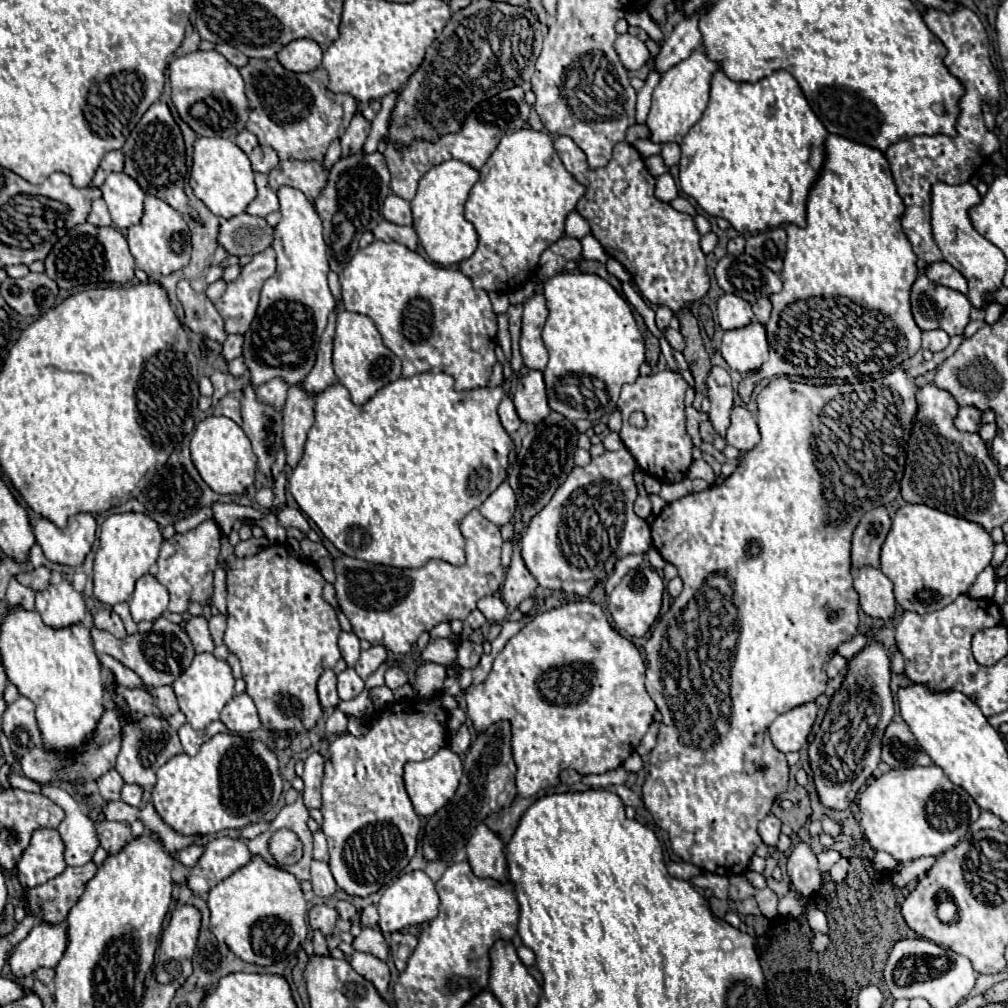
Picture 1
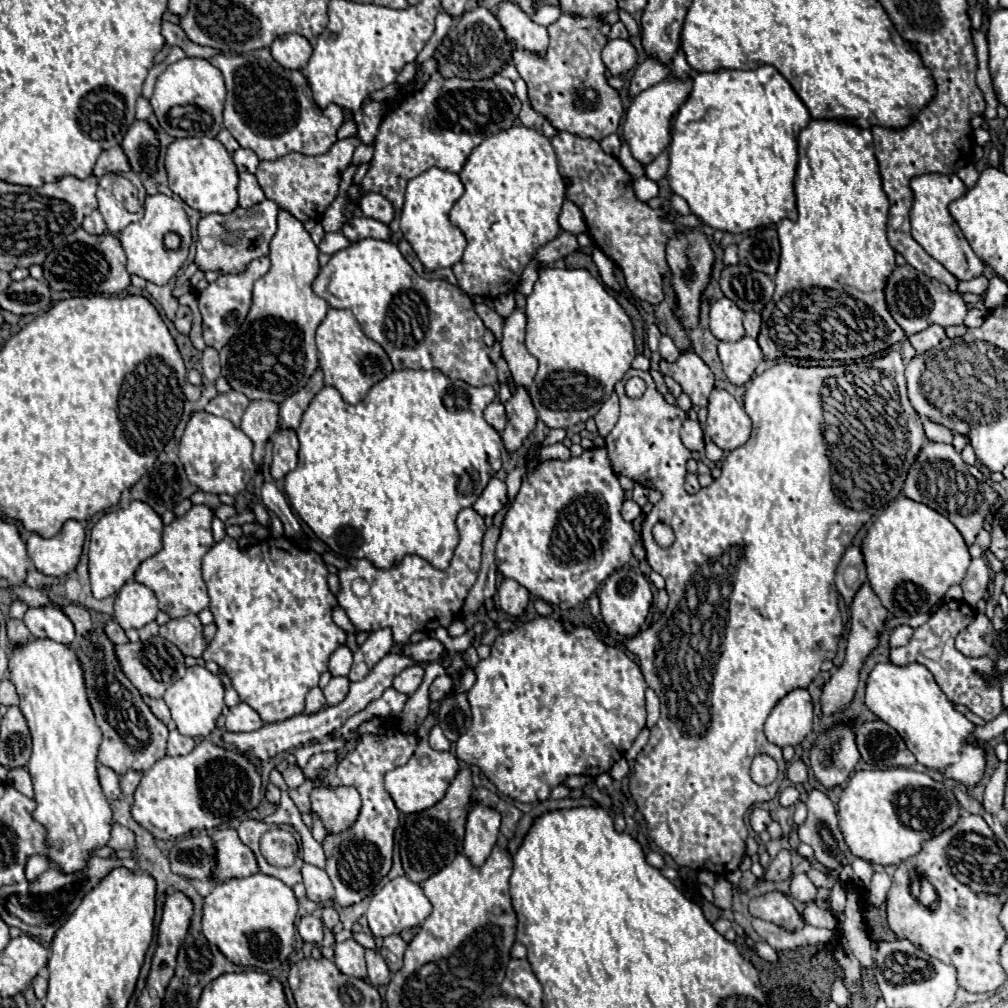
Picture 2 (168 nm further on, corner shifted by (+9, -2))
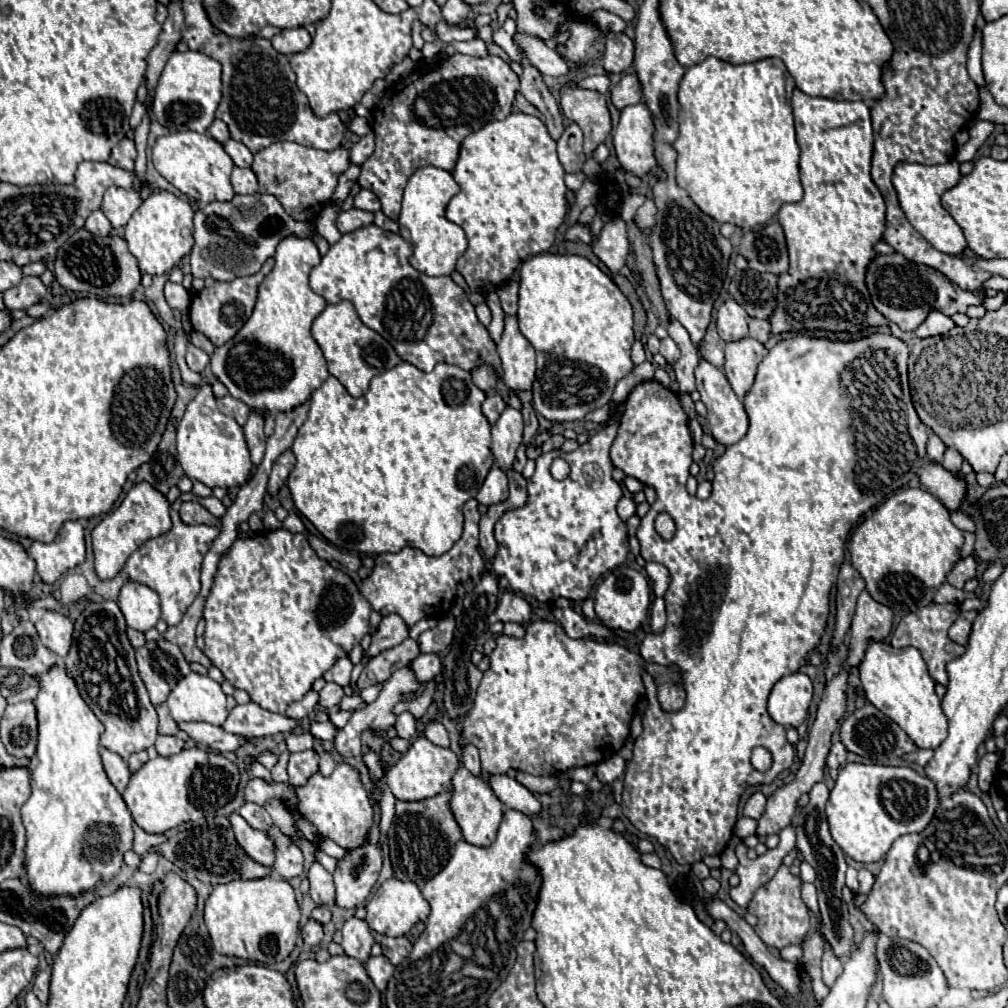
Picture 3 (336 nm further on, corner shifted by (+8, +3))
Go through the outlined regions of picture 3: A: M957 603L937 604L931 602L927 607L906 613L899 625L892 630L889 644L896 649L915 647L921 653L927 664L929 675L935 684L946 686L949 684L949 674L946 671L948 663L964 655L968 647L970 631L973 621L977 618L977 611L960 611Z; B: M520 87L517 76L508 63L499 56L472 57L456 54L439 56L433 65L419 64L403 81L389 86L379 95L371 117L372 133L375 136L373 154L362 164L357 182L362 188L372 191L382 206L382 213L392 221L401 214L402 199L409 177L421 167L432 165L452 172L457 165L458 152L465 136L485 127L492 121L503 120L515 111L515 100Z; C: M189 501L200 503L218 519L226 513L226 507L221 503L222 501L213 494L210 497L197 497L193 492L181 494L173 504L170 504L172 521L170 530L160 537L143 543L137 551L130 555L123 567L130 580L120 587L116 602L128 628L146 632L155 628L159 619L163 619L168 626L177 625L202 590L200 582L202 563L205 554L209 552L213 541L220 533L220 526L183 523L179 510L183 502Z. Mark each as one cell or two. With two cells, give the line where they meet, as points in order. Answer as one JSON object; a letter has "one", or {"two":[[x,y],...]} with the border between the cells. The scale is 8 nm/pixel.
{"A":{"two":[[961,611],[948,628],[947,635],[954,642],[965,648]]},"B":"one","C":{"two":[[130,580],[141,582],[156,593],[159,600],[160,618]]}}

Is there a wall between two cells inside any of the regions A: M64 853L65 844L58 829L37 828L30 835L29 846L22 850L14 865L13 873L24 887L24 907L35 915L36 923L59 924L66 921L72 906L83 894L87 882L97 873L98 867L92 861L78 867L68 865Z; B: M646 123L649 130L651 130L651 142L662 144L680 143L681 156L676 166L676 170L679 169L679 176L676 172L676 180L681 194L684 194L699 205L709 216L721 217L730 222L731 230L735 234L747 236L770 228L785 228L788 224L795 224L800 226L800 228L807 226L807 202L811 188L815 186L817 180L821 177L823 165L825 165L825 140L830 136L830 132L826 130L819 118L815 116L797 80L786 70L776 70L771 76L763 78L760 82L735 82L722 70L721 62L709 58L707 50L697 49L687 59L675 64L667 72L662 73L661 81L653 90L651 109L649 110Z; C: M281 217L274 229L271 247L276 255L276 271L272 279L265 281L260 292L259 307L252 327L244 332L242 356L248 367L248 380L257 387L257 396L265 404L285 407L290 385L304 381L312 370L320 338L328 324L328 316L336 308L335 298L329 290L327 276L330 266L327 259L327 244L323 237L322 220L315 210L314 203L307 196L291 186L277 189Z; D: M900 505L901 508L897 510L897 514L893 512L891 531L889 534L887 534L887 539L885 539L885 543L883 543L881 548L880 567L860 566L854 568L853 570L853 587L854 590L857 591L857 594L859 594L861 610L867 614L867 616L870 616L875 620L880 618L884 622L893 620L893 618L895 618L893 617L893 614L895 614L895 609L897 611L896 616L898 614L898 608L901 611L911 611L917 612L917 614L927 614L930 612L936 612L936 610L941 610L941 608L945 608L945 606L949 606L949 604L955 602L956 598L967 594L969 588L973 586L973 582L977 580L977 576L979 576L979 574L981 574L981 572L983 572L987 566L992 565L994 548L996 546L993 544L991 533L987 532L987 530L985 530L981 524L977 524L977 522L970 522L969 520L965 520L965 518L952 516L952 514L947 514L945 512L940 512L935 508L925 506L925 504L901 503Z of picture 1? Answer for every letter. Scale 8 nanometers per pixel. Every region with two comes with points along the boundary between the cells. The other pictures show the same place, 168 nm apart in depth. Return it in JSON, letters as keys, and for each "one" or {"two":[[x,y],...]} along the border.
{"A":{"two":[[68,865],[51,879],[32,887],[24,887]]},"B":{"two":[[721,69],[710,79],[709,98],[702,114],[680,142]]},"C":{"two":[[289,385],[281,377],[275,376],[262,382],[257,387]]},"D":{"two":[[880,567],[892,583],[894,600],[899,607]]}}

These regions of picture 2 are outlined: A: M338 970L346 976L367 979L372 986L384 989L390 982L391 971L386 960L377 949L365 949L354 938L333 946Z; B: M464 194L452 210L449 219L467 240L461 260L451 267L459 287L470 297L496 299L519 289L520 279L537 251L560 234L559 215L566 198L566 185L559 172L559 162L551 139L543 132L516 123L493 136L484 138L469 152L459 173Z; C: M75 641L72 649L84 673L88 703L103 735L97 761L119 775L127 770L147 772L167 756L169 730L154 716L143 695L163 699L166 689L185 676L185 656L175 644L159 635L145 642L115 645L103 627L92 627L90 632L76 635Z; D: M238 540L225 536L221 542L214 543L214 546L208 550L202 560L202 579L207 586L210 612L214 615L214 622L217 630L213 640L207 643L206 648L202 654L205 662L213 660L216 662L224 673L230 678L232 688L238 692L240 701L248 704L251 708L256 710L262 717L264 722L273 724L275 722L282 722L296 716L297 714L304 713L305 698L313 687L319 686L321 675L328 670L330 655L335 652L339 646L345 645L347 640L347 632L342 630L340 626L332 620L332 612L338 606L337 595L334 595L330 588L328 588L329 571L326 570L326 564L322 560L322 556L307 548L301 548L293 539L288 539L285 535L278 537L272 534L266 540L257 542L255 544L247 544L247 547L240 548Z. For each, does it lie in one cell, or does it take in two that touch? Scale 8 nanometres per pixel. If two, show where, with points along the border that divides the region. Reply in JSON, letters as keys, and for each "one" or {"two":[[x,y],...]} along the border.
{"A":{"two":[[367,950],[364,953],[366,978]]},"B":"one","C":{"two":[[115,645],[114,651],[119,659],[123,673],[143,694]]},"D":"one"}

